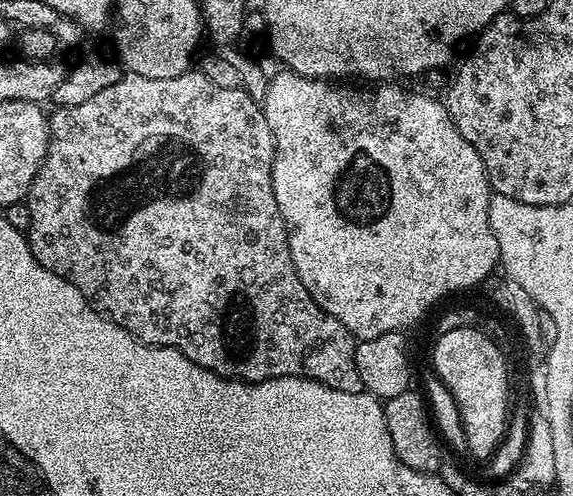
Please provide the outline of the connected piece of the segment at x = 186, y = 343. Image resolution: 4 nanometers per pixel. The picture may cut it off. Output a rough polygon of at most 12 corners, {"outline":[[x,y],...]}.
{"outline":[[202,72],[53,109],[28,247],[148,346],[359,394]]}

